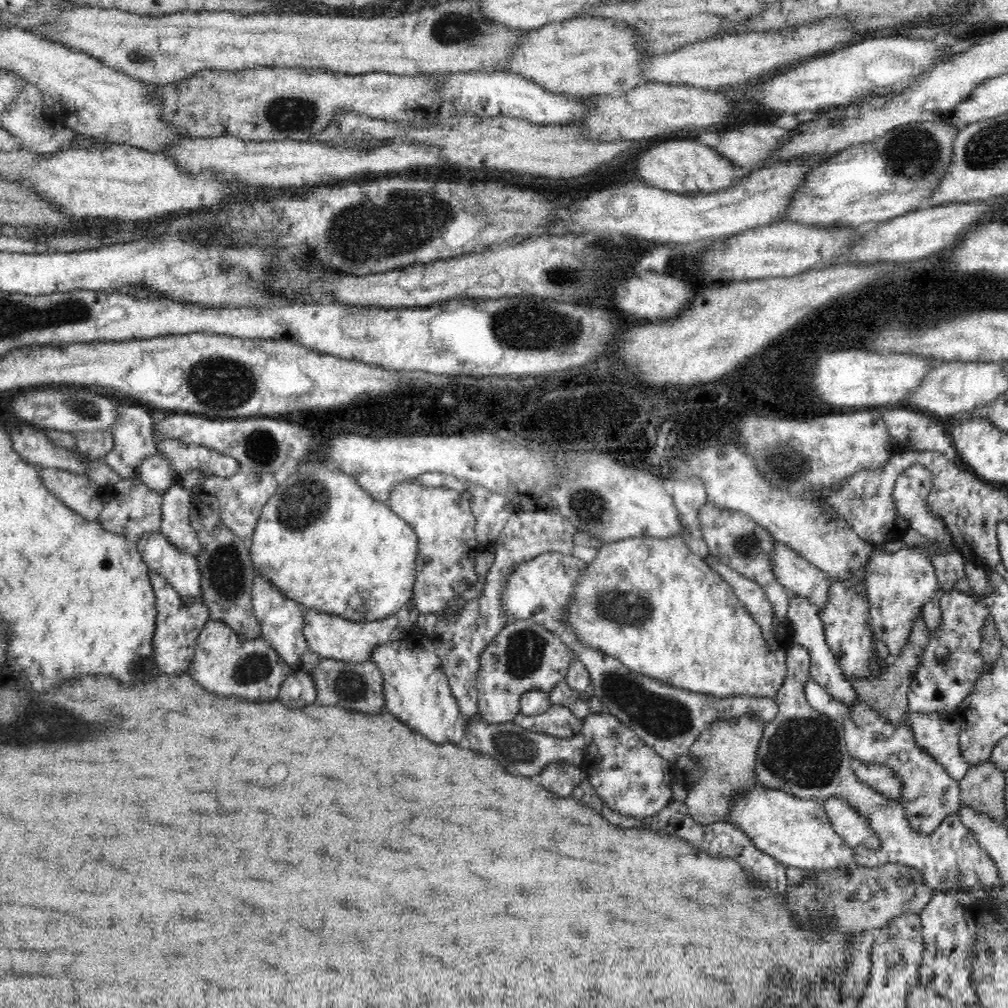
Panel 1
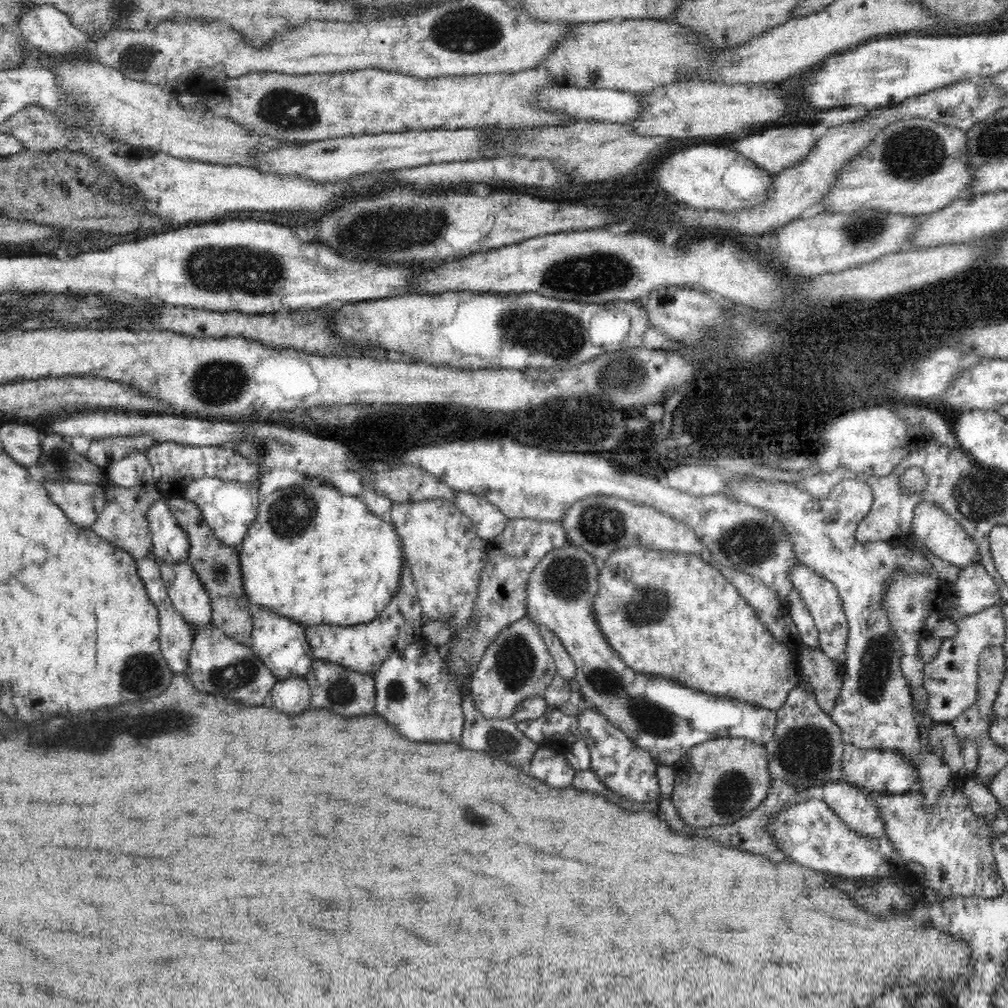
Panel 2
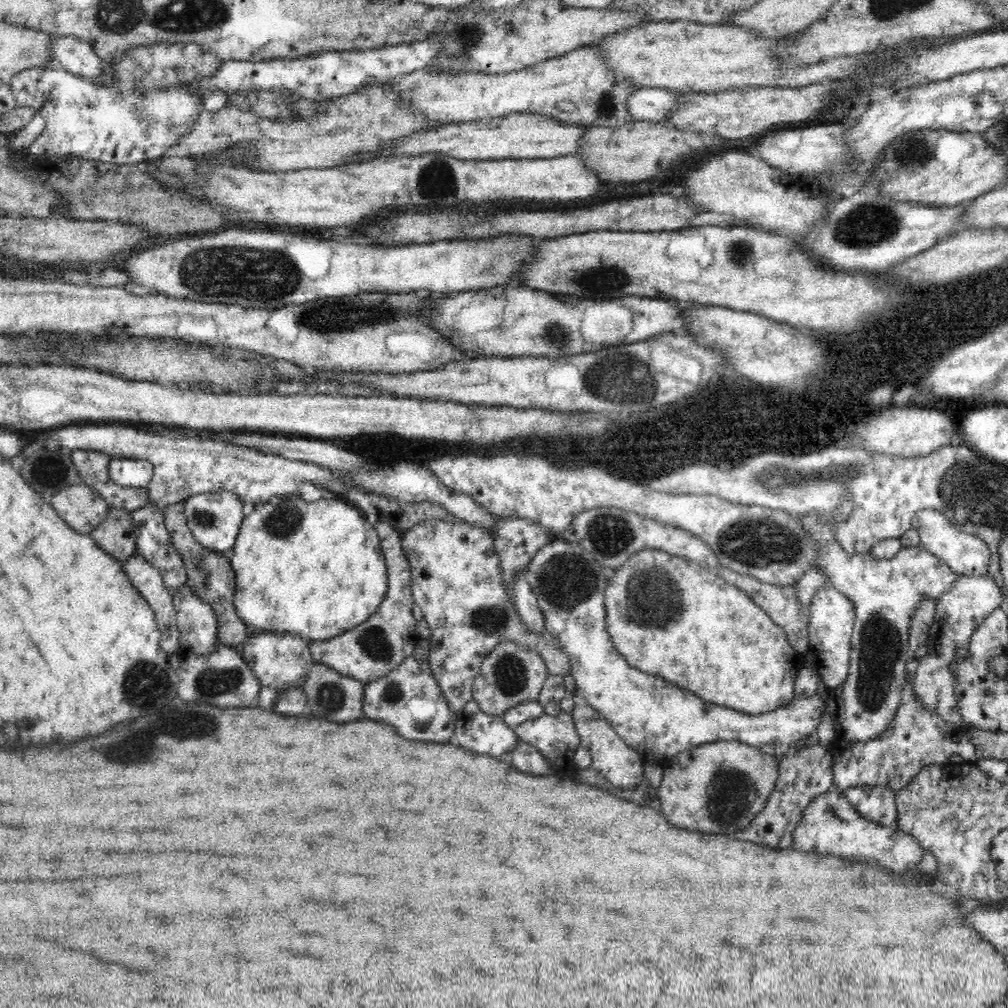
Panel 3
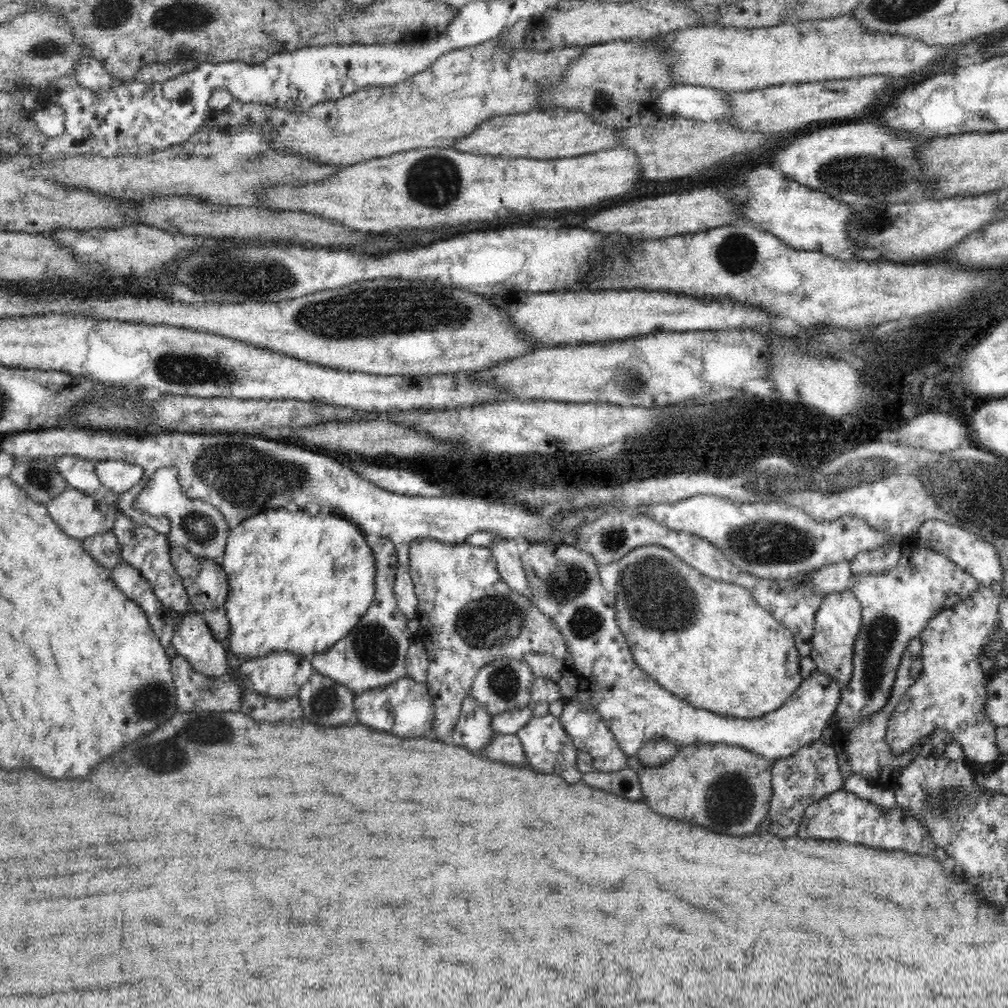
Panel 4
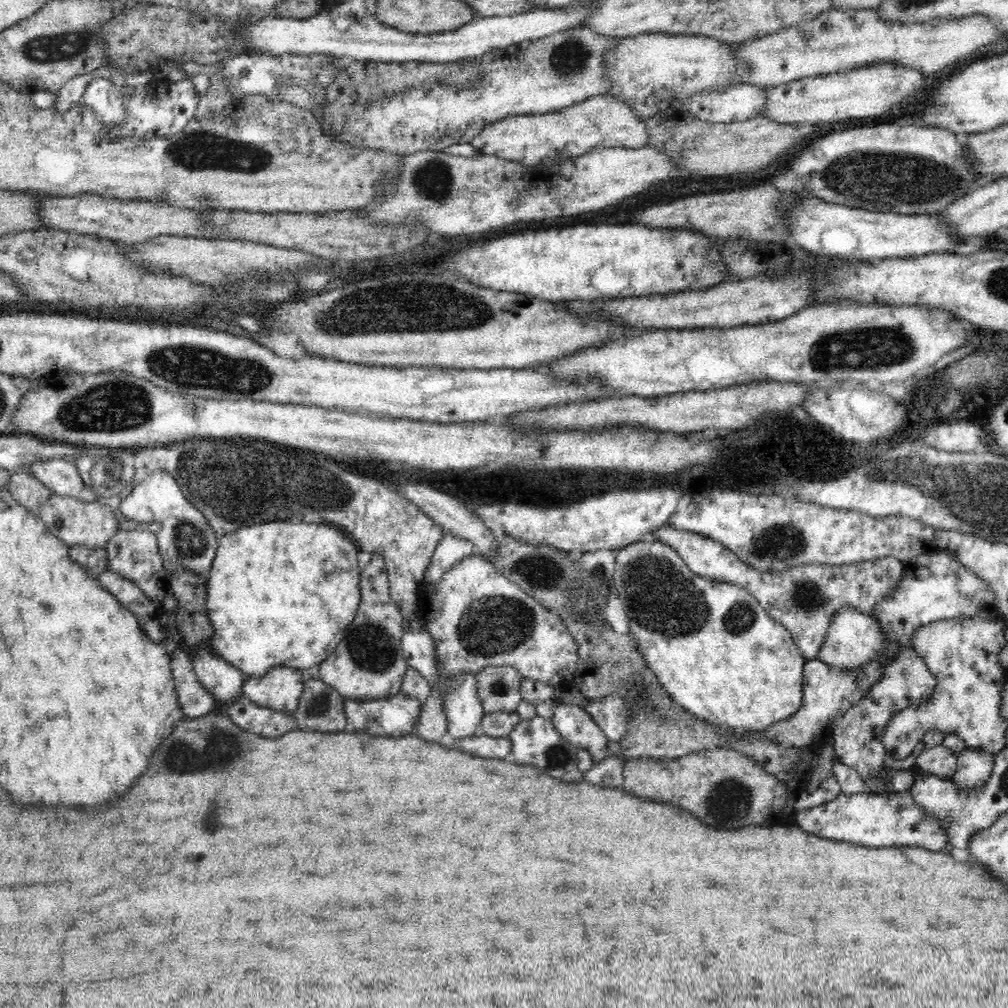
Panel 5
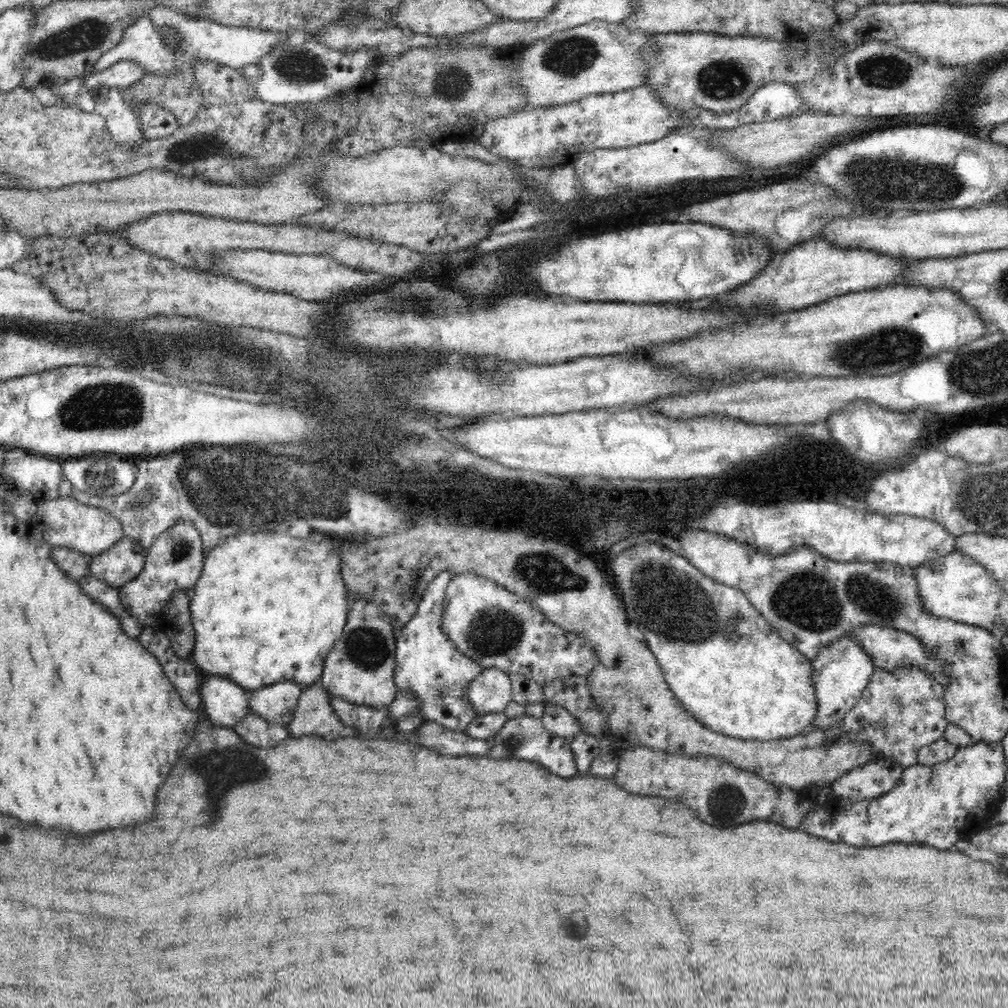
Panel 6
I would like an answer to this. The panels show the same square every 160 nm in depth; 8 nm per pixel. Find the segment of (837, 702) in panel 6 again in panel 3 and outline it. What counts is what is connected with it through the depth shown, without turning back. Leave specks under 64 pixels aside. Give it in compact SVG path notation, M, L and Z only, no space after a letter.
M554 537L550 543L540 546L536 554L532 554L526 575L544 611L545 628L560 641L560 647L569 656L571 674L576 681L576 696L584 696L587 704L595 708L602 718L607 719L620 738L624 739L630 748L639 752L644 761L657 762L663 758L671 760L683 750L716 741L738 741L780 759L787 754L788 749L796 747L802 739L815 734L828 702L817 692L808 696L794 696L784 707L764 714L751 715L704 702L692 692L673 686L662 677L632 668L616 649L608 633L605 607L608 581L603 573L603 566L596 561L591 552L581 546Z

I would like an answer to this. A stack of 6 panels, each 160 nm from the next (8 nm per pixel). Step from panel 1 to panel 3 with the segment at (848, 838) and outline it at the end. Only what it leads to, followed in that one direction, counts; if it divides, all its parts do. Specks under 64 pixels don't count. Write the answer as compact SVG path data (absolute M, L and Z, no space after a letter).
M883 785L854 786L843 791L846 798L870 821L879 822L884 826L896 827L897 804L896 791Z

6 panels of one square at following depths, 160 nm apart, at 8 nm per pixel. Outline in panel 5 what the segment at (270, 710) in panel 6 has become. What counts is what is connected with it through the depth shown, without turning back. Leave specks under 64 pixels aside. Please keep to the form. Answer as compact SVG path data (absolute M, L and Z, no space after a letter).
M277 666L260 678L244 679L243 696L260 708L292 710L304 687L304 674L286 666Z

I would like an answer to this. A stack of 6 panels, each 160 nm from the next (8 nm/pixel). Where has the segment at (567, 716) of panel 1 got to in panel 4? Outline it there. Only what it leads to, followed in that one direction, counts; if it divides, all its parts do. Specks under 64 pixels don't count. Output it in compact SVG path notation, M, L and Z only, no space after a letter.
M551 713L544 716L533 715L520 730L517 730L515 735L524 747L524 760L528 762L532 770L544 772L544 774L558 774L568 784L574 784L582 778L582 773L577 767L579 750L572 744L572 739L564 730L559 718L554 717Z

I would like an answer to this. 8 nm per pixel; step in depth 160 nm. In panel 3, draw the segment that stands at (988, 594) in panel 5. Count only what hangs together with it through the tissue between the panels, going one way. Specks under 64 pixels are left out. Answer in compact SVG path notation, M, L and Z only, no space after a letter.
M806 515L800 519L804 528L812 535L813 540L819 544L815 566L827 574L833 587L845 594L854 603L855 608L856 620L851 637L849 673L844 684L828 691L829 698L826 708L832 718L837 736L846 738L849 742L870 740L870 738L876 738L878 734L884 732L898 710L901 691L906 680L909 630L915 610L924 599L932 599L936 603L945 592L950 590L960 575L952 572L946 563L928 552L922 544L904 547L894 558L885 562L880 562L870 553L849 555L838 545L838 541L834 538L834 531L828 525L826 517Z

